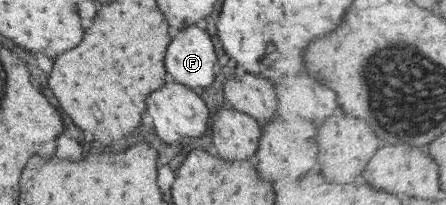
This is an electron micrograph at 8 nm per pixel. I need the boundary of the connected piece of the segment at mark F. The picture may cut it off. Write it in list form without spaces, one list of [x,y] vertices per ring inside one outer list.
[[[187,25],[170,41],[164,69],[180,85],[198,91],[210,87],[217,73],[216,53],[204,29]]]

